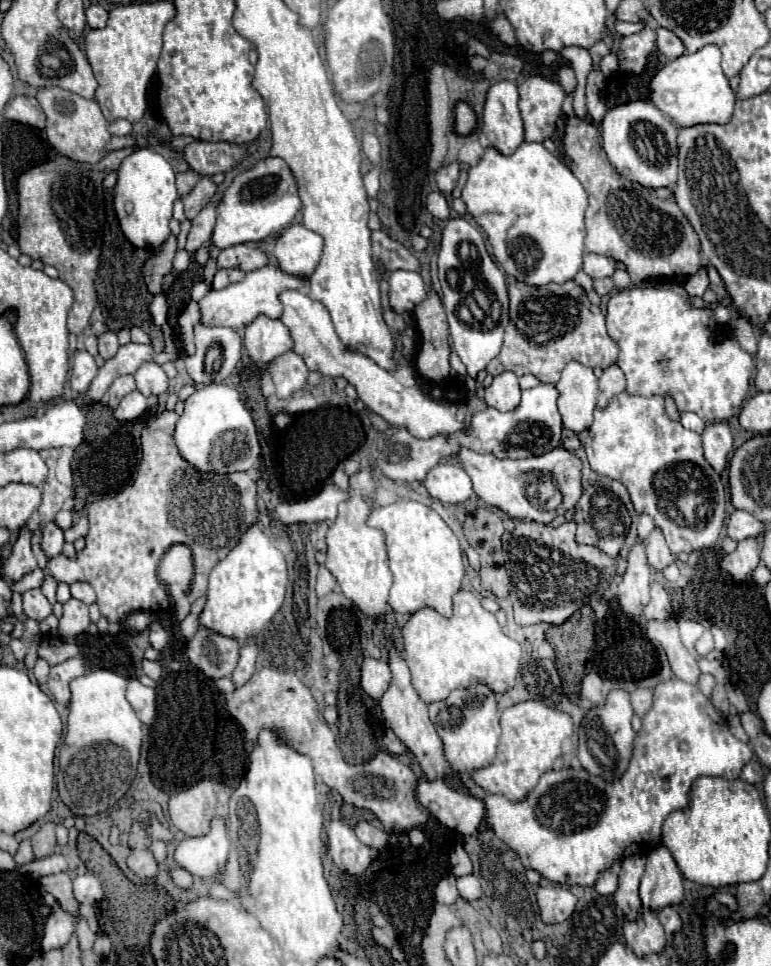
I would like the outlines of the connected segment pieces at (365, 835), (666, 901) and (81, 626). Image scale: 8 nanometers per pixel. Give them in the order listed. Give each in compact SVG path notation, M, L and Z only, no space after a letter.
M367 820L357 822L355 834L357 834L357 838L359 838L365 846L369 846L369 848L383 848L383 846L387 844L387 840L389 840L389 834L387 834L385 830L369 824Z
M657 846L647 854L647 866L639 884L639 896L643 908L653 912L681 904L683 878L671 852L665 846Z
M71 598L63 604L63 616L59 620L59 636L65 640L73 640L75 636L83 634L89 628L89 610L87 604L83 604L77 598Z

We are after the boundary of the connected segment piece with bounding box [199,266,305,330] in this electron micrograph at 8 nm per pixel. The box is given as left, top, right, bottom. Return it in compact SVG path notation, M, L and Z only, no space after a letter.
M263 266L253 272L247 272L245 278L237 284L227 286L225 290L209 290L201 300L199 300L199 310L201 310L201 324L205 326L225 326L239 330L253 322L257 314L269 314L269 318L279 318L281 316L281 306L279 306L279 294L281 290L299 290L305 286L303 278L293 278L285 274L283 270L275 266Z

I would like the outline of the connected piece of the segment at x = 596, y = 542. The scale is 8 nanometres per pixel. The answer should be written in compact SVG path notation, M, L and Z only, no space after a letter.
M589 486L587 490L583 490L583 496L575 506L573 520L577 524L577 542L579 544L595 546L613 558L619 554L619 550L625 542L625 536L629 532L629 524L631 524L629 512L625 510L623 502L601 486Z

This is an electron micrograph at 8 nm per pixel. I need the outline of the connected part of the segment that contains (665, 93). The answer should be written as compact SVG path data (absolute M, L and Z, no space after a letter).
M713 44L701 48L695 54L683 54L665 62L649 82L649 100L657 110L669 116L679 128L697 124L727 124L735 108L735 92L729 88L729 80L721 70L721 50Z

